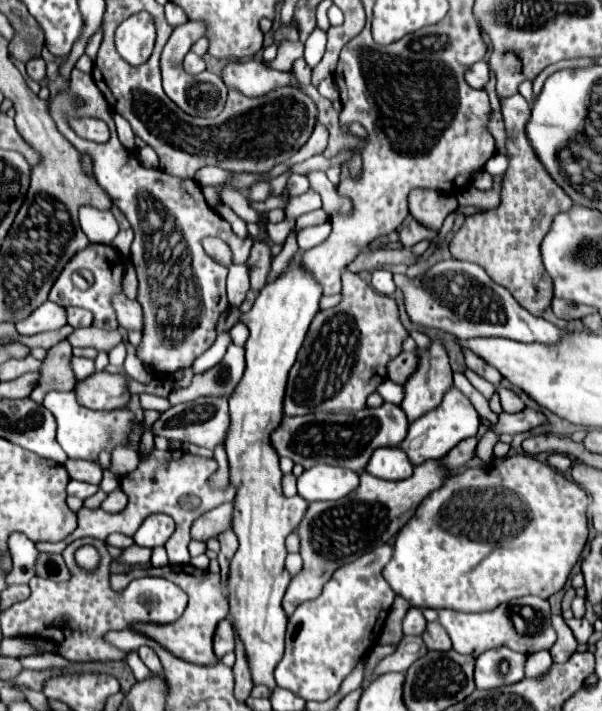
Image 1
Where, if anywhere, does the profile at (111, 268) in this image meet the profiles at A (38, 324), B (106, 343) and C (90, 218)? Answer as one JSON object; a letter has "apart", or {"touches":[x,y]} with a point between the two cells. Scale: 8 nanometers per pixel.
{"A":{"touches":[56,303]},"B":{"touches":[105,329]},"C":{"touches":[101,243]}}

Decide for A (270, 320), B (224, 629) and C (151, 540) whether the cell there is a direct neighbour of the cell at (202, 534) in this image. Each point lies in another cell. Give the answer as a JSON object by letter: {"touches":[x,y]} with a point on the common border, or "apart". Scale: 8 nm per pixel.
{"A":{"touches":[233,514]},"B":"apart","C":"apart"}

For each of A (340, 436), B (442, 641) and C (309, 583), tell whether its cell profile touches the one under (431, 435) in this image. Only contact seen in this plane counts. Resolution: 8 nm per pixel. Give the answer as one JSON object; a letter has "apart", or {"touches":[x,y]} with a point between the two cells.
{"A":{"touches":[406,435]},"B":"apart","C":{"touches":[427,460]}}

